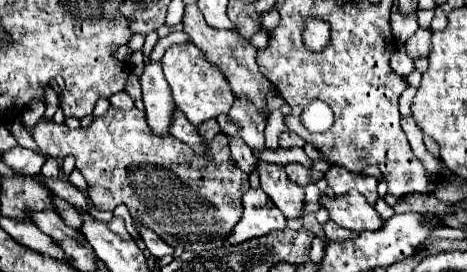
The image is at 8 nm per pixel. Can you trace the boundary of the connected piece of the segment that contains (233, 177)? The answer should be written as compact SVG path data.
M110 107L90 127L78 129L68 129L64 123L58 125L52 119L40 117L30 135L40 151L50 157L76 157L76 169L86 177L88 197L96 209L112 211L124 203L134 219L172 247L204 241L222 247L224 235L232 231L242 215L242 195L250 189L250 183L248 175L230 157L224 133L204 143L204 155L196 155L192 147L176 137L152 133L144 111L136 107L130 111Z

